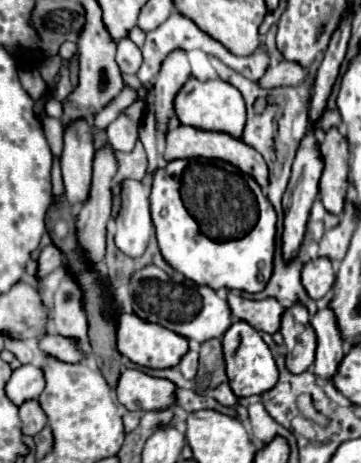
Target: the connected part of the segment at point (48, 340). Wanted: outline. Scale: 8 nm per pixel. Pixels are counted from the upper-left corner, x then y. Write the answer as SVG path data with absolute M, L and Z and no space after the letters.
M44 335L38 341L38 349L44 355L52 355L64 363L78 363L82 359L82 351L74 339L66 339L62 335Z

